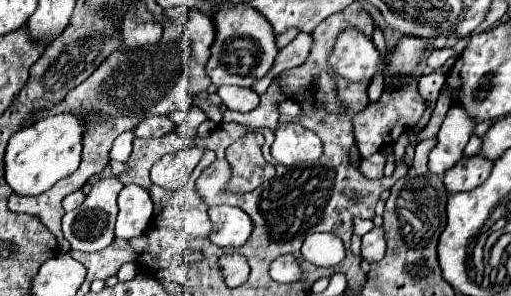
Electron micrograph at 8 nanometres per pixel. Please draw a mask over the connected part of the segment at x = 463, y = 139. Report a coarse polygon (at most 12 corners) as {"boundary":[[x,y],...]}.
{"boundary":[[453,104],[429,154],[443,176],[463,156],[477,122]]}

